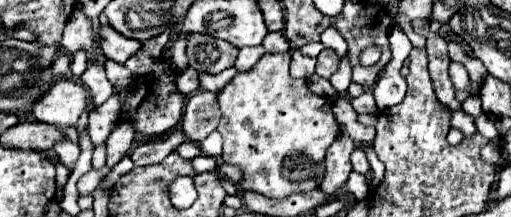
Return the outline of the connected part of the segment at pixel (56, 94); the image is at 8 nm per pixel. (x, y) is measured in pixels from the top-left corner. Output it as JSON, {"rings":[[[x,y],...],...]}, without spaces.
{"rings":[[[56,82],[36,104],[32,114],[38,122],[56,124],[56,126],[74,126],[80,114],[86,110],[88,92],[82,84],[76,82]]]}

